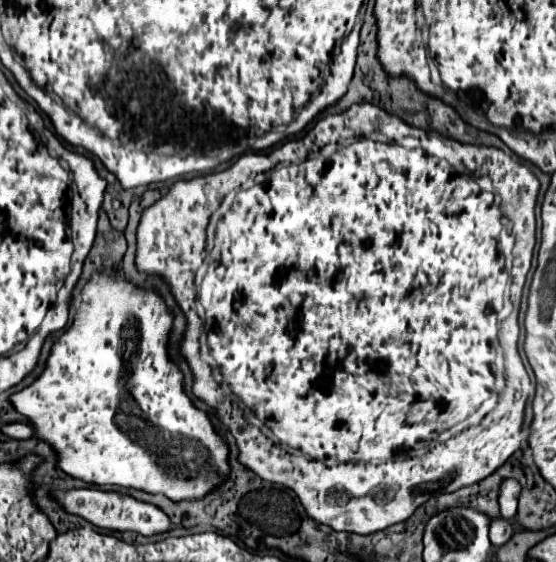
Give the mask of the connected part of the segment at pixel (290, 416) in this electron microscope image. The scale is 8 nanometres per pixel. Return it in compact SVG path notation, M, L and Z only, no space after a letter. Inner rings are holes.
M356 103L356 105L352 105L352 107L350 107L348 111L344 111L344 113L328 115L328 117L320 119L320 121L314 125L314 129L310 129L310 133L308 133L304 139L300 139L300 141L288 141L288 143L284 143L280 149L276 149L274 153L268 153L268 155L266 155L266 153L246 153L246 155L242 155L232 167L228 167L226 171L210 173L210 175L202 175L202 177L194 177L194 179L190 179L190 181L176 181L176 183L170 187L170 191L168 191L162 199L158 199L154 205L150 205L150 207L146 207L146 209L142 211L142 217L140 217L140 223L138 223L138 233L136 233L136 243L138 243L138 245L136 245L136 267L138 267L140 273L160 275L160 277L166 281L166 285L168 285L172 297L176 297L178 307L180 307L182 313L186 315L186 331L184 331L184 341L182 341L182 345L180 345L180 347L182 347L180 353L182 353L182 357L188 361L188 367L192 369L192 375L194 375L192 393L194 393L198 399L202 399L208 407L216 409L220 421L228 425L230 433L234 435L234 439L236 439L236 443L238 443L238 461L240 461L246 469L254 471L258 477L262 477L262 479L266 479L266 481L270 481L270 483L280 483L280 485L292 489L292 491L298 495L298 499L300 499L300 503L304 505L304 509L306 509L306 513L308 513L310 519L314 519L314 521L318 521L318 523L324 523L324 525L332 527L334 531L350 531L350 533L358 533L358 535L368 535L368 533L376 533L376 531L388 529L388 527L394 525L394 523L406 521L406 519L408 519L422 503L426 503L430 497L436 497L436 495L440 495L440 493L452 493L452 491L456 491L456 489L460 489L460 487L474 485L474 483L486 479L490 473L494 473L498 467L502 467L502 465L506 463L506 459L520 447L526 399L529 398L531 393L534 393L535 388L525 369L518 349L521 330L518 315L522 297L522 287L524 287L524 281L526 281L526 273L530 271L532 253L534 253L534 245L536 245L536 215L534 215L534 211L536 211L536 203L538 203L538 193L540 193L540 181L538 181L538 177L530 171L530 167L526 167L520 159L512 159L510 155L506 155L504 151L500 151L500 149L496 149L496 147L460 143L441 136L437 131L425 131L410 126L408 123L404 123L400 117L382 111L382 109L376 107L374 103ZM372 133L384 133L384 135L388 135L388 139L394 143L380 143L380 141L372 141L372 139L368 139L368 137L360 137L360 135L372 135ZM334 143L342 143L342 145L338 145L336 151L332 151L330 155L326 155L326 153L324 153L324 151L326 151L326 145L330 147L330 145L334 145ZM458 157L464 161L464 165L466 165L470 171L476 171L476 175L488 176L475 177L472 173L469 173ZM296 159L302 159L300 165L284 165L284 161L296 161ZM205 255L210 255L210 267L208 267L208 273L206 273L206 277L204 277L204 281L202 281L202 285L200 285L200 293L198 293L194 282L195 272L198 266L203 263ZM197 294L200 303L202 303L202 307L206 309L206 337L208 337L208 341L200 341L204 330L197 313Z

